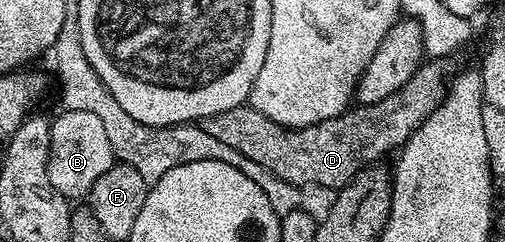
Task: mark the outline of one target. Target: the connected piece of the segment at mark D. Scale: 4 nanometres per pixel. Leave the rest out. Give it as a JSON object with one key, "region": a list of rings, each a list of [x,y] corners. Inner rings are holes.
{"region":[[[448,57],[425,60],[394,95],[386,95],[386,99],[378,99],[378,103],[357,104],[336,117],[301,129],[274,123],[274,119],[262,115],[251,103],[205,117],[202,124],[214,139],[242,151],[246,159],[254,159],[254,163],[266,167],[266,171],[278,175],[278,179],[286,179],[286,183],[339,191],[358,171],[384,159],[391,149],[396,151],[405,145],[416,128],[442,104],[454,73],[450,62]]]}

